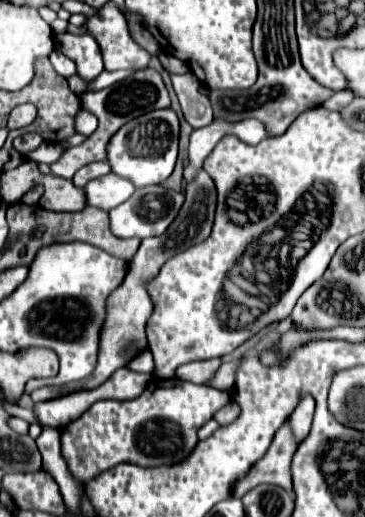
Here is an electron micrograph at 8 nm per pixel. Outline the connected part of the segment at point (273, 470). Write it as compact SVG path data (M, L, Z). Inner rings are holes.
M289 420L277 430L271 448L267 450L265 458L261 462L257 462L257 466L253 466L253 470L235 486L233 490L234 498L241 498L247 490L251 490L257 484L277 484L283 490L291 492L291 474L289 474L289 466L291 466L291 458L297 450L297 440L295 434L291 430Z

